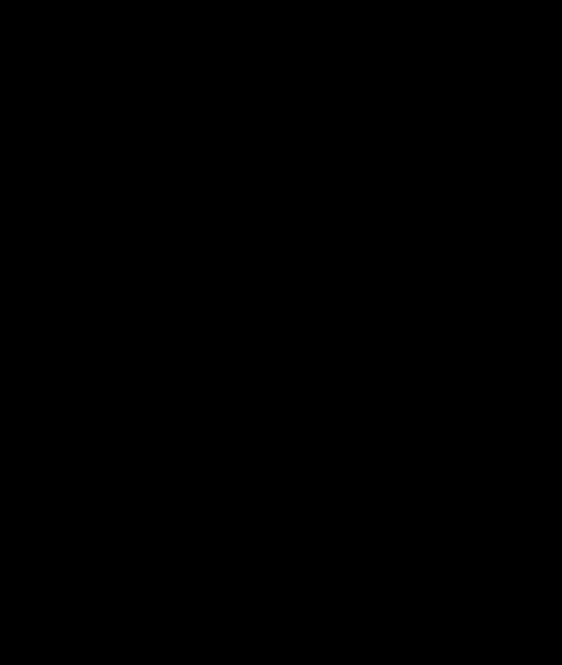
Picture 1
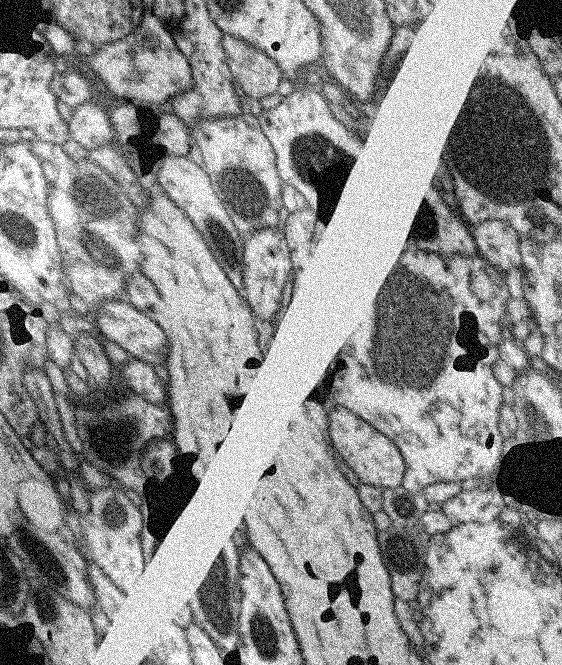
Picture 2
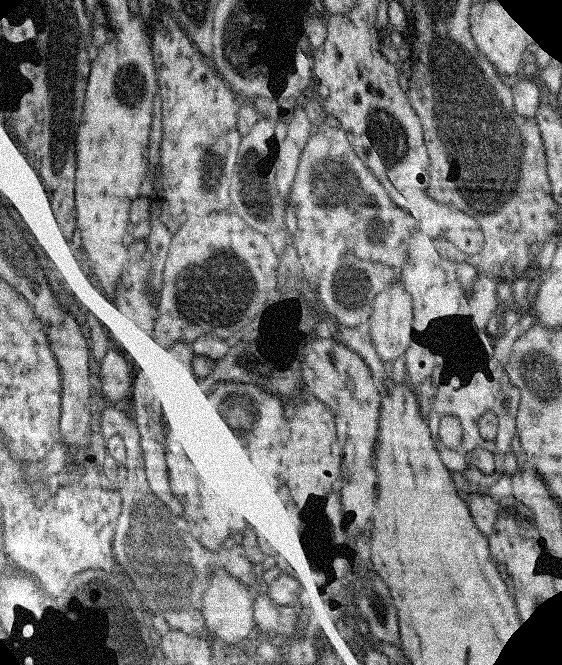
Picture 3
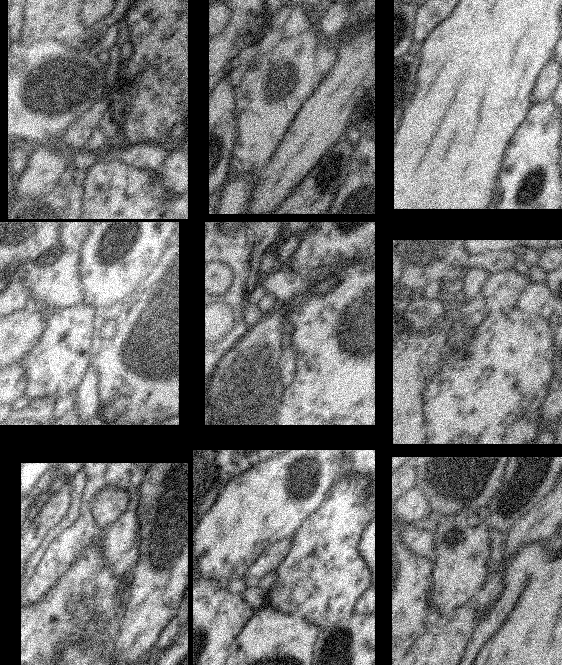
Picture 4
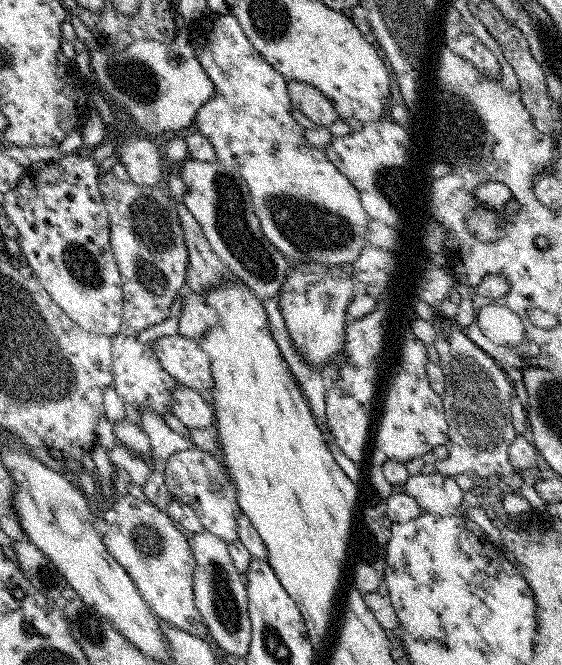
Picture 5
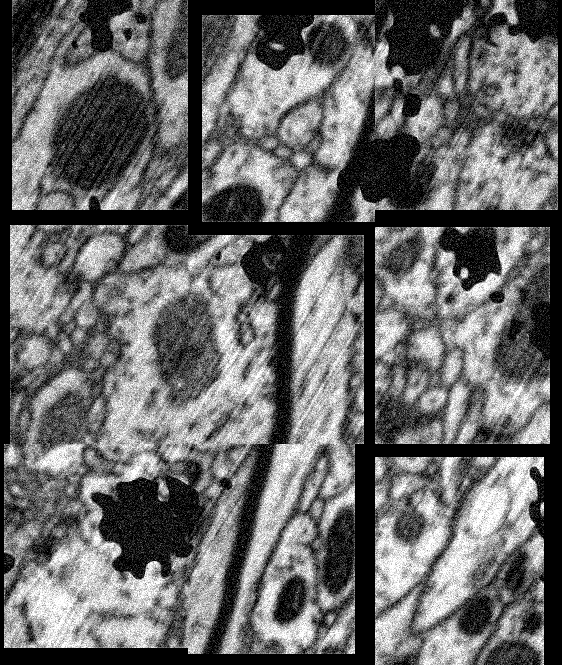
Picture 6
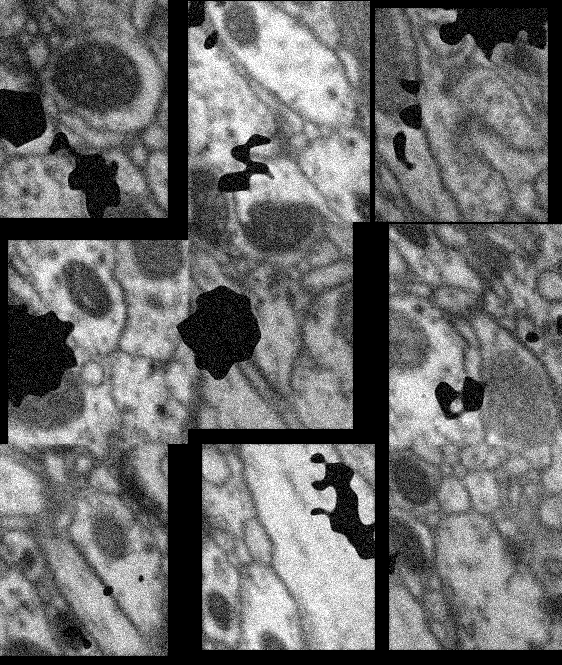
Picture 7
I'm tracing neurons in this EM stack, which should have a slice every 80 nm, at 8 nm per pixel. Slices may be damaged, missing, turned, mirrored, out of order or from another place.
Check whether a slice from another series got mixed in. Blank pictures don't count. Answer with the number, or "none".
none

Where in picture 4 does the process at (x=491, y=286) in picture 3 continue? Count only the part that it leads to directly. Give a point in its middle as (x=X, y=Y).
(x=87, y=402)

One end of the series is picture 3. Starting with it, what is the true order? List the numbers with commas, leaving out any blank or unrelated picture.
3, 7, 4, 5, 6, 2

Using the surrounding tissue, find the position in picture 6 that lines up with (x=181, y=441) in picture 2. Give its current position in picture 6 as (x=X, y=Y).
(x=343, y=443)

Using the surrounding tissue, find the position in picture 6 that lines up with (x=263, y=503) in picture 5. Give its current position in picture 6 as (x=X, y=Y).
(x=285, y=467)

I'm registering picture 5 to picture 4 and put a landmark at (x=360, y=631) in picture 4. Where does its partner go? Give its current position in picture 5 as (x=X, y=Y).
(x=203, y=175)

